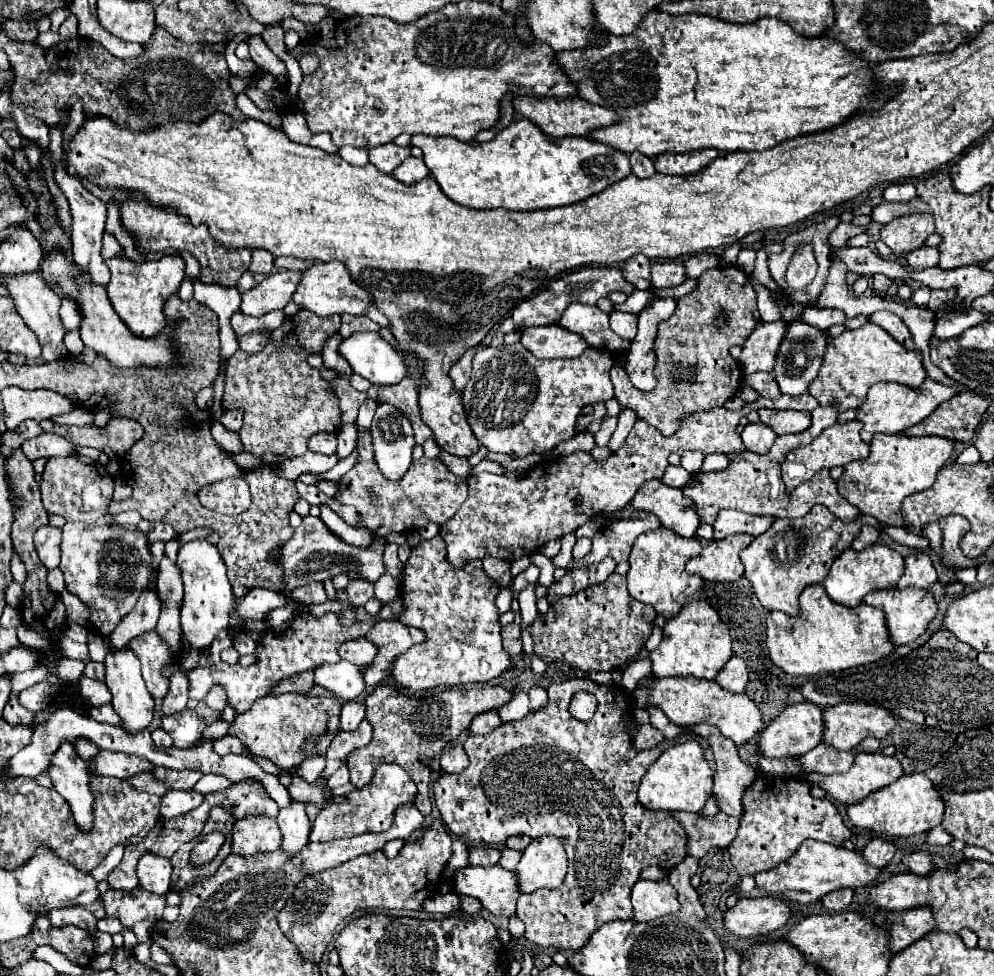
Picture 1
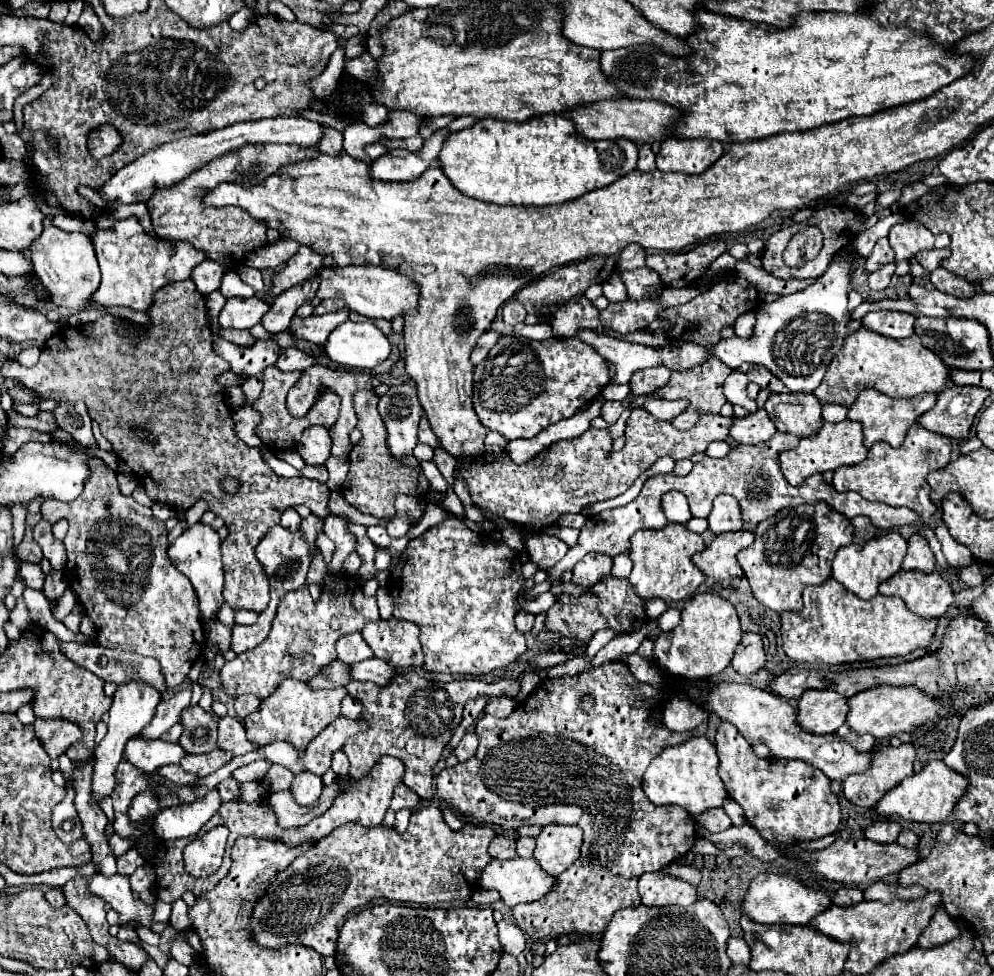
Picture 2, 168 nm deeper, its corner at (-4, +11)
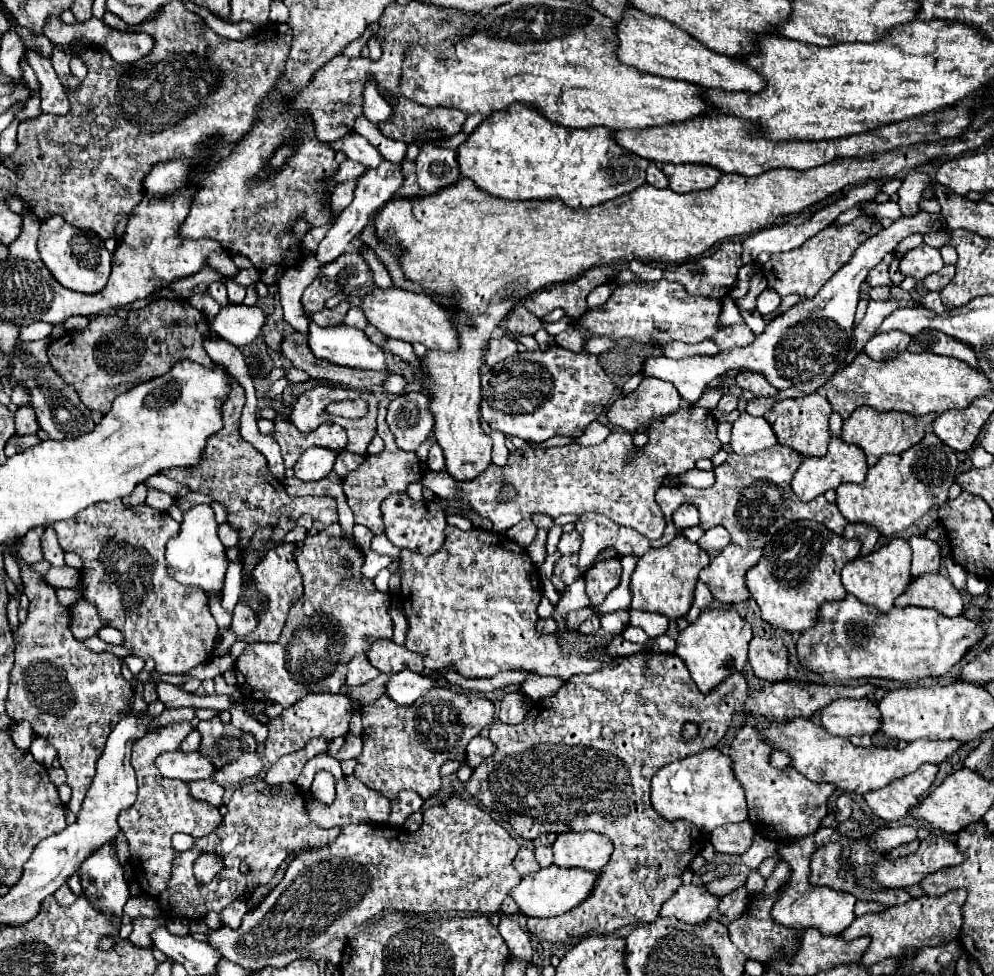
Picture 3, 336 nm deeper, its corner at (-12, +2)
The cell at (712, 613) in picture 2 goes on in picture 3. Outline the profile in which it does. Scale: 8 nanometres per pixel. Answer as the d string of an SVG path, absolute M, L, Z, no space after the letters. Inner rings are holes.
M706 609L700 617L680 631L676 639L678 657L686 663L690 677L702 693L722 683L730 673L742 671L748 659L748 643L752 639L752 627L734 609Z

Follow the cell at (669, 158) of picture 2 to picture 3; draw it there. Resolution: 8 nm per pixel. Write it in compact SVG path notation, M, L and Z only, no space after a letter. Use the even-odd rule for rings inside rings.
M686 163L686 165L664 165L664 175L670 181L670 189L676 193L688 193L688 191L702 191L710 189L716 185L720 179L720 171L710 167L710 165L696 165L696 163Z

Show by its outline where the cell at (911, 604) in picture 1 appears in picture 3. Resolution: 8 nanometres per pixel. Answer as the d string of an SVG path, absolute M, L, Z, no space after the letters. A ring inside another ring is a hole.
M928 573L918 579L912 579L908 589L896 599L896 607L906 605L936 609L946 617L962 615L960 591L952 585L948 577L938 573Z

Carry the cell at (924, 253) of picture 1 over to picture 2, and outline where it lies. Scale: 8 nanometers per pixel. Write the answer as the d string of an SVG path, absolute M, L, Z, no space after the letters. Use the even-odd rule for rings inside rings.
M946 248L946 250L944 250L944 256L942 256L940 250L932 250L932 252L922 252L922 254L918 254L916 260L920 262L922 268L926 268L928 272L932 272L932 270L936 270L936 268L940 266L942 258L948 258L948 256L950 256L950 250Z

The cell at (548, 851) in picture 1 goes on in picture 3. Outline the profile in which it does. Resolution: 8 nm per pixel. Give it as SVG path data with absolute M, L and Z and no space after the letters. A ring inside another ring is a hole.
M574 831L558 835L552 851L554 863L558 867L582 867L590 871L600 871L612 855L612 843L598 833Z

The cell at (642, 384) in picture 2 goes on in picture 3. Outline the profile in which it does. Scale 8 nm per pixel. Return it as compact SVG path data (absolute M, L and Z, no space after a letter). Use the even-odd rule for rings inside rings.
M644 377L634 393L616 399L608 407L606 417L612 425L622 427L628 433L636 433L648 427L652 421L678 411L678 403L680 395L672 383Z

